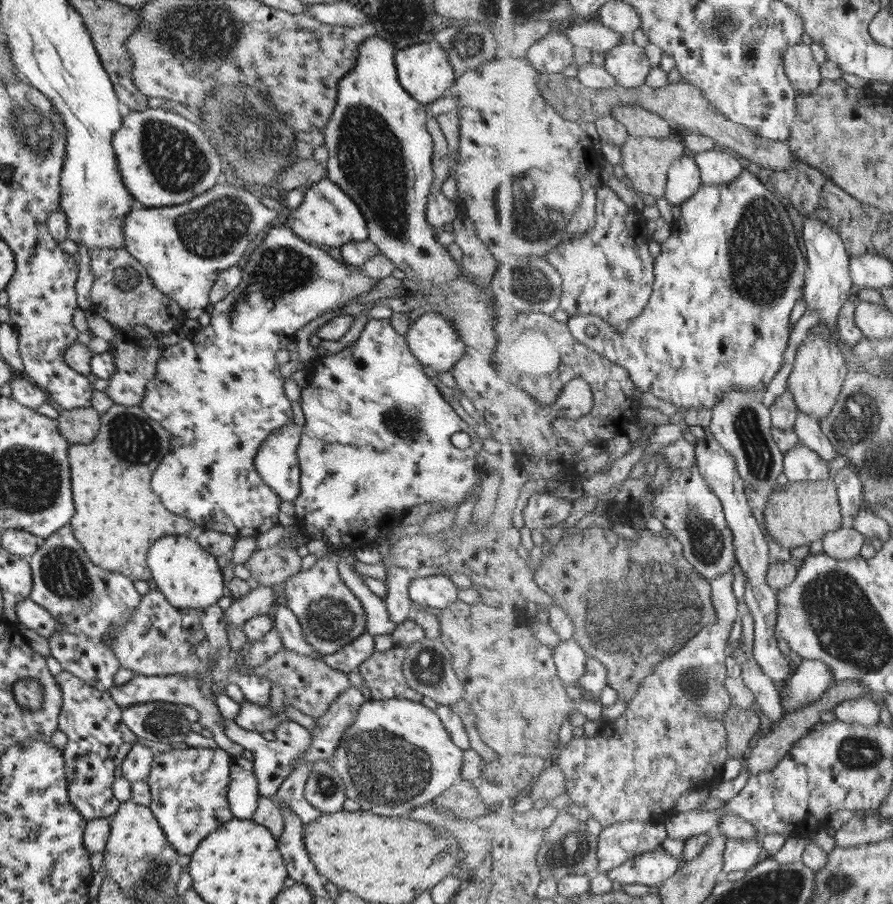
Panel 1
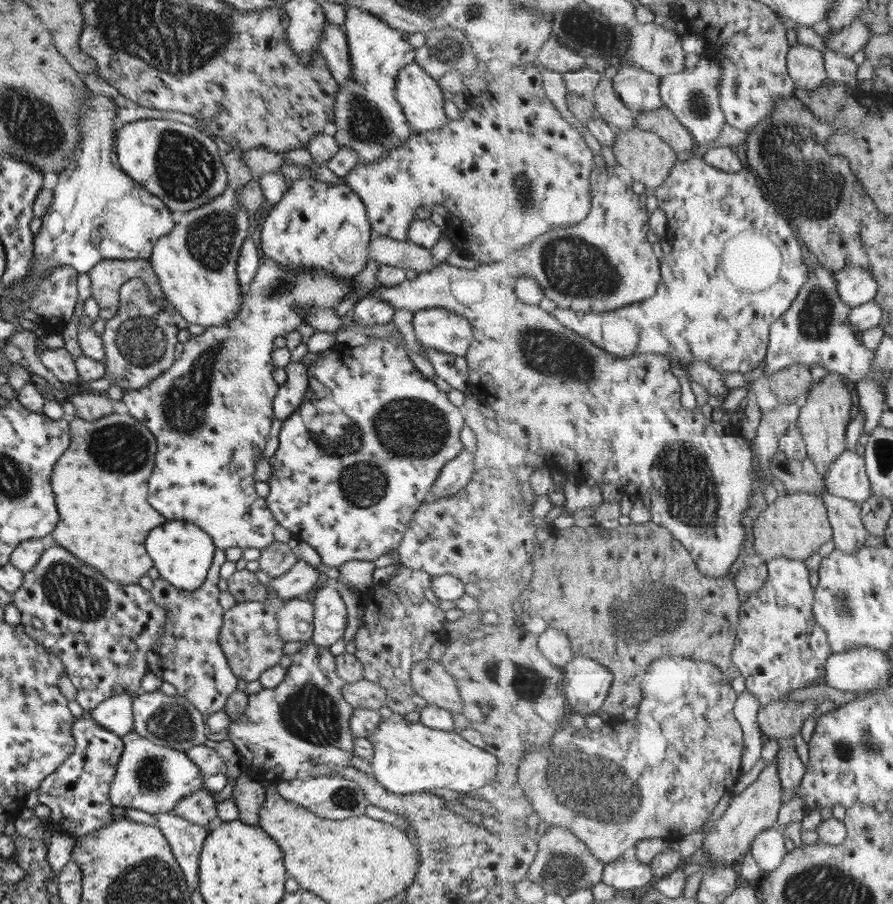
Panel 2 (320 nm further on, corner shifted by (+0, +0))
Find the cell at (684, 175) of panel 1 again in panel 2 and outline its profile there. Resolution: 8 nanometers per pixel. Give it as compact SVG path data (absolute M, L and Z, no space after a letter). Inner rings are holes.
M702 55L695 67L683 72L669 74L661 78L661 100L669 108L677 120L693 133L698 145L696 151L703 152L710 147L713 140L719 138L726 123L726 114L722 109L720 84L724 75L723 65L715 57Z

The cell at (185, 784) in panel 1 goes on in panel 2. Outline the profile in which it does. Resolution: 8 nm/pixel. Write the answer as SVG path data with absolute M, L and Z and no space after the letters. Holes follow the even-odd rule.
M198 786L197 791L183 797L173 807L172 813L191 821L194 825L209 826L209 820L215 820L217 803L213 801L215 794L210 794L204 787Z

